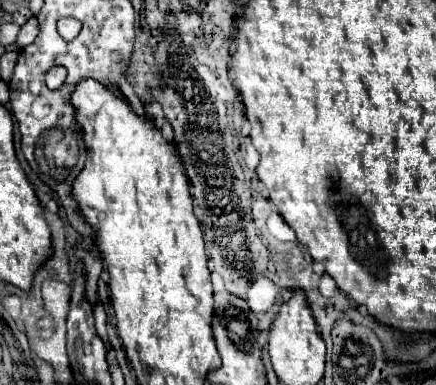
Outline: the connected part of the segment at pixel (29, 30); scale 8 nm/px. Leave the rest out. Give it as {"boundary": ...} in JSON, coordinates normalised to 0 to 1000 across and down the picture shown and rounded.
{"boundary":[[[62,49],[62,60],[48,70],[48,86],[39,96],[39,112],[48,122],[57,122],[57,117],[67,117],[85,96],[85,86],[89,86],[89,60],[80,49]]]}

